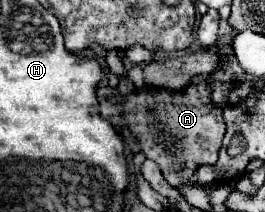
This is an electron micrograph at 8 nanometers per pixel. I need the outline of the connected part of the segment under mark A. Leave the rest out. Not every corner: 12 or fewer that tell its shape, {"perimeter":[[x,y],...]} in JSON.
{"perimeter":[[208,76],[120,98],[170,186],[218,160],[226,124]]}

